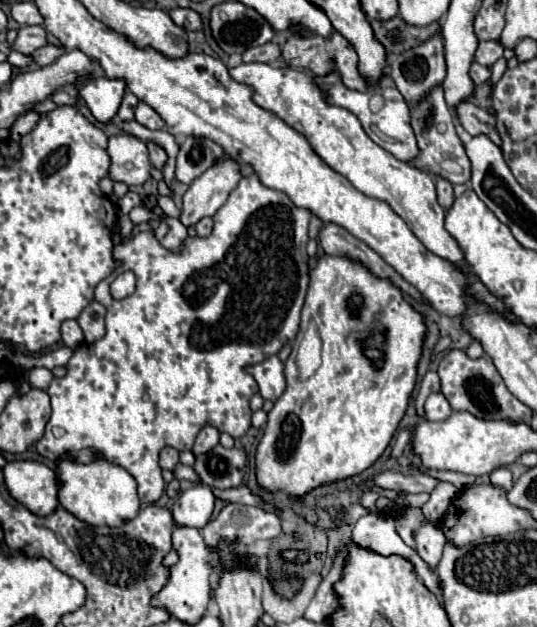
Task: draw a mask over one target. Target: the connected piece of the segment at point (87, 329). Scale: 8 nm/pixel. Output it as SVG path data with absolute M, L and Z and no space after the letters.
M99 301L89 303L81 311L77 321L85 333L87 343L93 343L93 341L99 341L101 337L105 337L105 307Z

